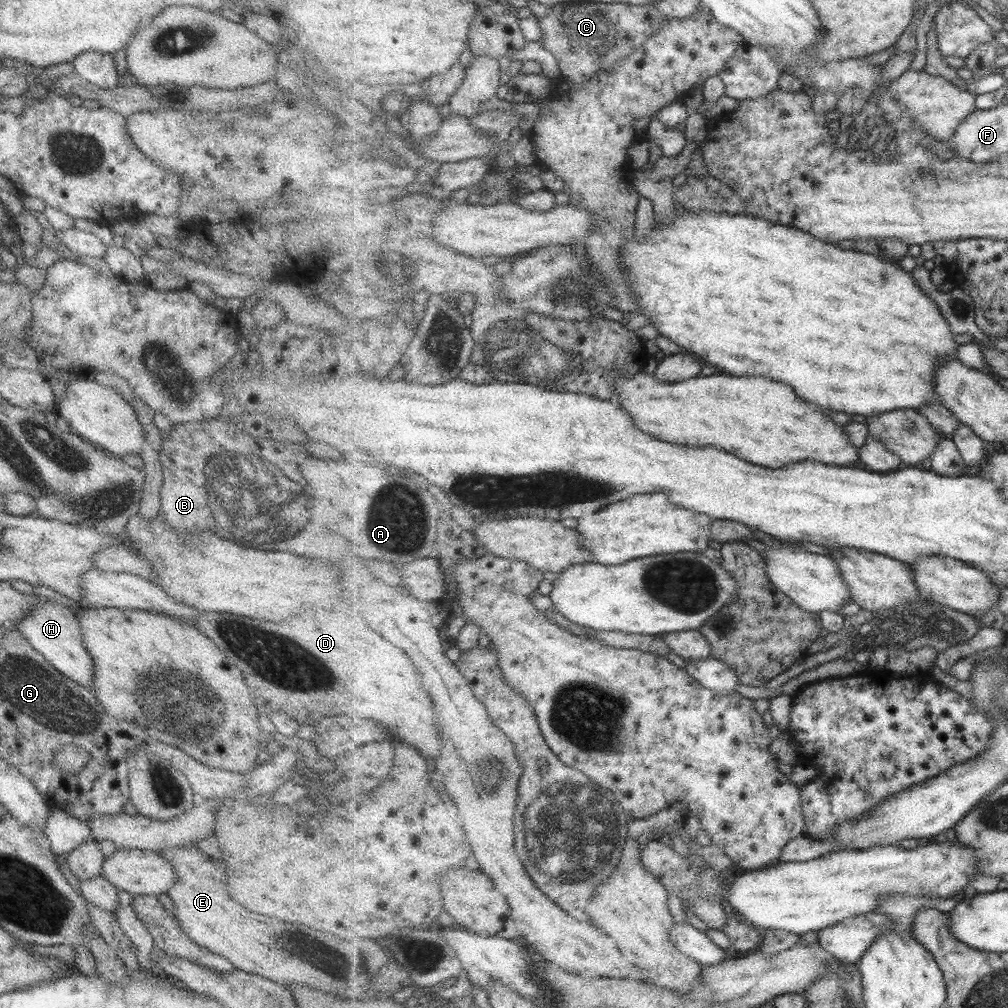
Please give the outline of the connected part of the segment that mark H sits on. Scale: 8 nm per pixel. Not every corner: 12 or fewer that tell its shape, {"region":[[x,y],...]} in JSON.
{"region":[[49,600],[15,629],[57,672],[90,686],[75,610]]}

